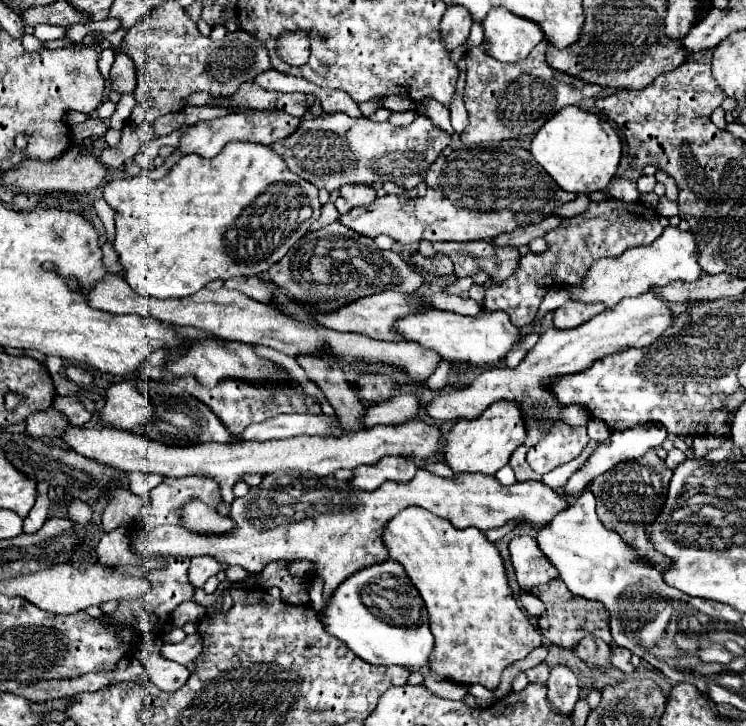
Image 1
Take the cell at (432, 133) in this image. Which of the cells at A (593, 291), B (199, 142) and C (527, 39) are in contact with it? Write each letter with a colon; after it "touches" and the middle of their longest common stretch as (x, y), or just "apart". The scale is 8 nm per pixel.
A: apart
B: touches (289, 135)
C: apart

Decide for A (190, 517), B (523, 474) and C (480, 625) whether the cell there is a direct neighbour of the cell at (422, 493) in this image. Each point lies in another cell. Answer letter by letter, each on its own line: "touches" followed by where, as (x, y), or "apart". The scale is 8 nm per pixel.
A: touches (209, 535)
B: touches (529, 480)
C: touches (431, 513)

